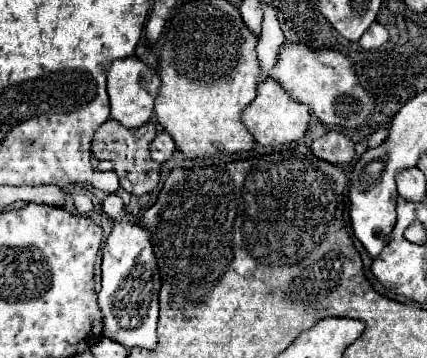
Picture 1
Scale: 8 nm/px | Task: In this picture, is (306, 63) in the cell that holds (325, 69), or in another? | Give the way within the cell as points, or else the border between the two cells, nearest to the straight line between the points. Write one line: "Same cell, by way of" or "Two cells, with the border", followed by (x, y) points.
Same cell, by way of (316, 68)

